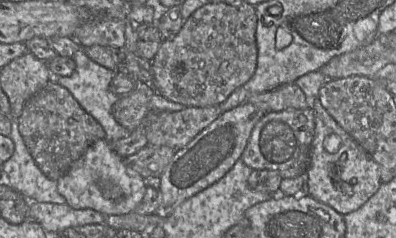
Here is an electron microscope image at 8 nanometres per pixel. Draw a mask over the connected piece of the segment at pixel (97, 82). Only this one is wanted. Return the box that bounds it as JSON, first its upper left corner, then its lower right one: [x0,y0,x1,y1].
[58,49,131,143]

